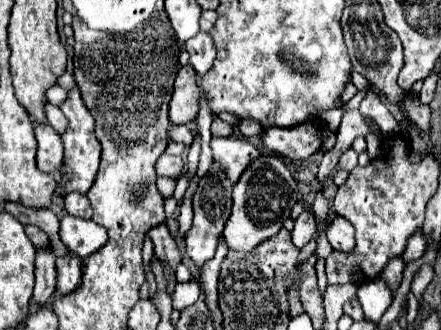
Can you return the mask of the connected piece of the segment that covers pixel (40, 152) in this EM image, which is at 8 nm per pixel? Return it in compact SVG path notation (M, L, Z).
M35 124L37 138L37 168L41 172L57 172L63 160L63 144L51 124Z

